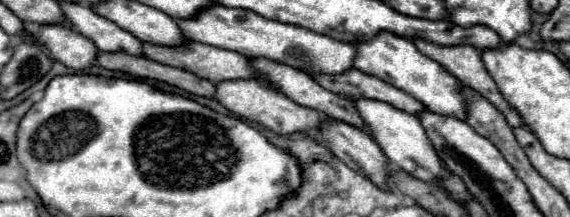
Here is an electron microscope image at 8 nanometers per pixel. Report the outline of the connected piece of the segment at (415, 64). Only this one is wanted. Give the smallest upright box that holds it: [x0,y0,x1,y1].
[353,31,465,119]

